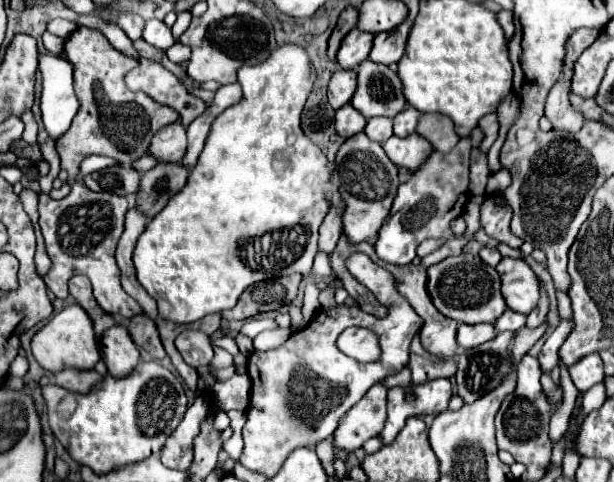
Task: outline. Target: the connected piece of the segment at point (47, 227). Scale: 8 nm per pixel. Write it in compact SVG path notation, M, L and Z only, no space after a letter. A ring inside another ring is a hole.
M74 183L70 195L66 195L60 201L54 201L50 195L40 193L38 211L40 211L40 227L46 241L46 251L52 259L52 267L42 279L56 297L60 299L68 297L66 283L72 275L86 275L92 281L94 297L98 305L106 313L122 315L128 319L134 315L144 315L144 311L140 311L138 301L132 299L120 287L120 269L114 259L118 239L124 231L124 215L128 211L126 197L108 191L94 193L84 183ZM66 249L84 249L84 253L74 253Z

